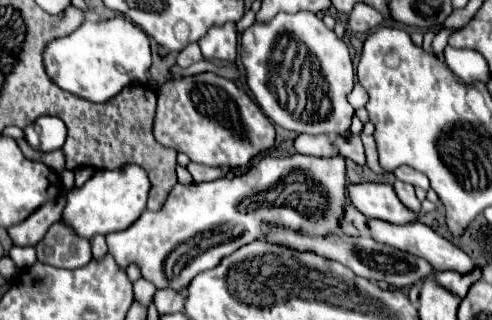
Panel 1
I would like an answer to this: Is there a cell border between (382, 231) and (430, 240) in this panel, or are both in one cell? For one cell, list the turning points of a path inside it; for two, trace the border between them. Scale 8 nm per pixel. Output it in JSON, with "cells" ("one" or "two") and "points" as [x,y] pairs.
{"cells":"one","points":[[406,235]]}

